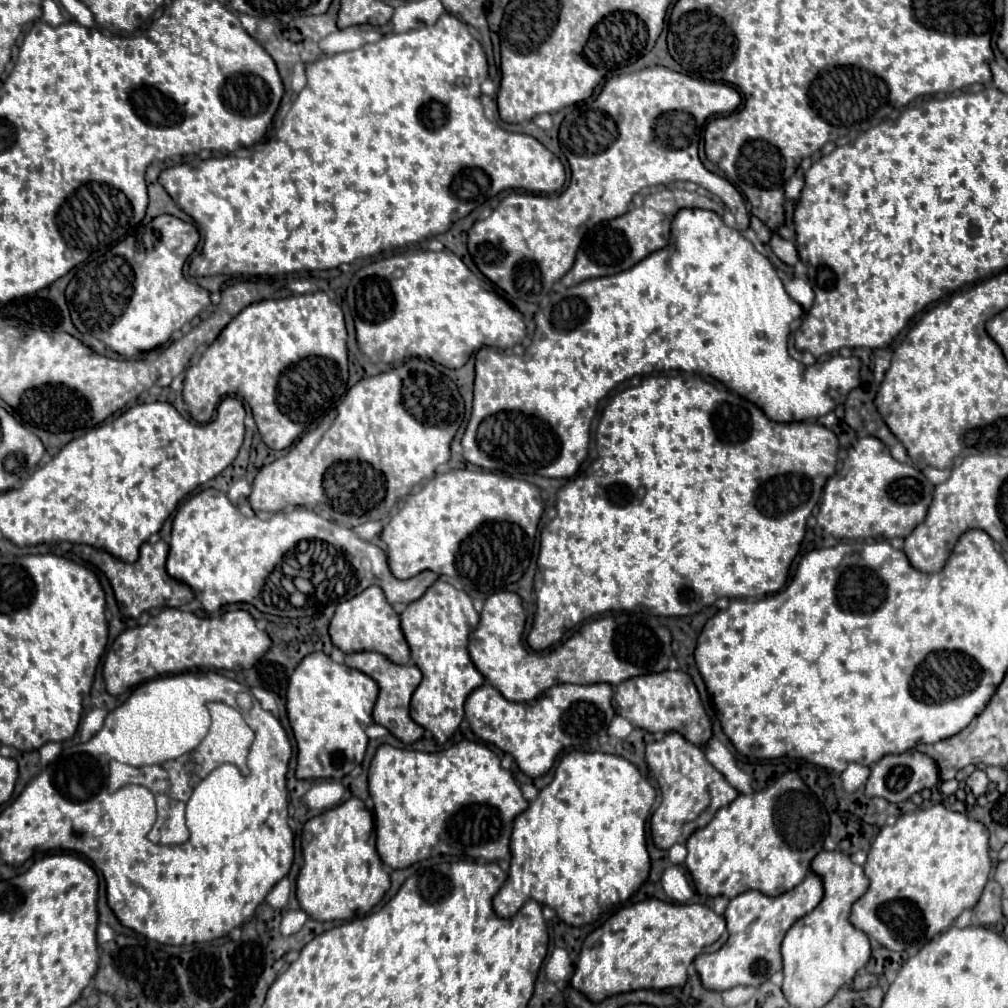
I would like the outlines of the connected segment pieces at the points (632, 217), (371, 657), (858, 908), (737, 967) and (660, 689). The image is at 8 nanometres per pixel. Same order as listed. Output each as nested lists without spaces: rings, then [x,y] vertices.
[[[682,189],[676,191],[656,191],[644,199],[644,205],[638,209],[632,209],[612,221],[602,221],[594,229],[590,229],[578,249],[576,263],[574,267],[562,277],[564,287],[572,287],[574,283],[582,283],[592,277],[606,277],[606,275],[616,275],[622,273],[636,263],[640,263],[646,255],[666,247],[670,243],[670,225],[672,225],[672,215],[678,213],[682,207],[698,207],[698,209],[710,209],[716,211],[718,215],[724,215],[724,207],[714,203],[708,197],[700,197],[698,193],[688,193]]]
[[[358,651],[352,655],[346,655],[346,665],[370,675],[378,683],[380,695],[378,695],[374,713],[372,713],[374,721],[378,725],[384,725],[402,743],[418,741],[424,729],[410,719],[411,697],[422,680],[422,673],[418,671],[418,667],[416,665],[396,665],[390,659],[386,659],[382,653],[372,653],[372,651]]]
[[[941,803],[917,808],[914,812],[900,815],[894,827],[884,825],[872,843],[864,865],[870,887],[866,895],[852,905],[850,923],[890,951],[906,951],[912,945],[926,945],[938,933],[948,929],[964,909],[972,909],[974,903],[978,903],[984,885],[988,883],[990,867],[988,831],[980,821],[946,809]]]
[[[810,871],[800,885],[778,897],[768,897],[760,891],[746,891],[734,897],[724,913],[730,931],[726,945],[716,953],[698,955],[694,959],[694,967],[698,969],[702,985],[712,991],[726,991],[736,985],[758,987],[760,983],[764,983],[772,973],[782,969],[780,945],[786,931],[794,921],[810,913],[822,901],[822,895],[822,879],[814,871]]]
[[[664,671],[628,679],[616,687],[612,705],[620,717],[628,719],[634,727],[646,729],[650,733],[678,731],[696,747],[706,747],[708,739],[712,737],[712,723],[700,703],[696,685],[684,671]]]

